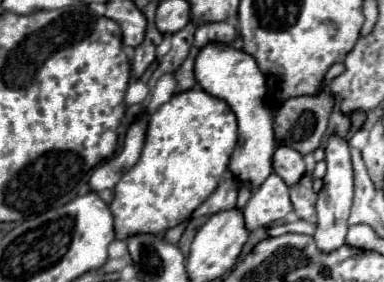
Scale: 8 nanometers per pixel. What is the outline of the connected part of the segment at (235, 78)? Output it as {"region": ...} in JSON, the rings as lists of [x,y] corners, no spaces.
{"region":[[[211,43],[201,49],[195,61],[195,79],[203,91],[223,99],[233,109],[239,125],[239,139],[231,155],[229,173],[239,185],[249,183],[253,189],[257,189],[273,173],[271,159],[275,153],[273,115],[265,99],[265,75],[259,71],[255,59],[245,51],[221,43]]]}

